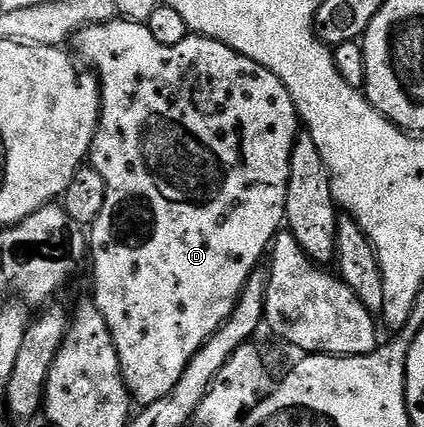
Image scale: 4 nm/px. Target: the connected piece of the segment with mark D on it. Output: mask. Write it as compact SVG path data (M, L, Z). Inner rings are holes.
M121 18L84 28L77 33L77 40L77 55L82 55L88 63L95 64L90 66L96 69L102 89L102 112L98 116L98 129L88 160L93 168L100 170L104 186L108 186L104 210L100 210L100 218L96 218L88 232L88 256L92 264L94 260L92 302L98 307L100 314L104 314L104 322L108 322L126 388L137 403L139 400L139 405L145 406L168 396L176 382L180 382L180 374L184 374L196 350L200 350L200 346L204 346L204 342L208 342L208 338L212 338L212 334L216 334L232 314L248 278L263 263L275 236L283 227L292 146L298 140L300 121L284 82L280 82L280 78L272 74L272 70L264 70L264 66L224 46L224 42L191 34L184 38L184 42L176 42L176 46L164 46L156 42L156 38L152 38L152 30L145 23Z

